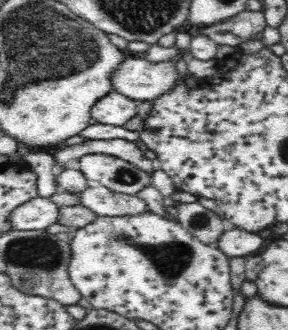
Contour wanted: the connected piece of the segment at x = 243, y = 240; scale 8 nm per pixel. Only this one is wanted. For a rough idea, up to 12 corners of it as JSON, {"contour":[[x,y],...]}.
{"contour":[[232,229],[219,236],[218,248],[229,258],[255,255],[265,238]]}

